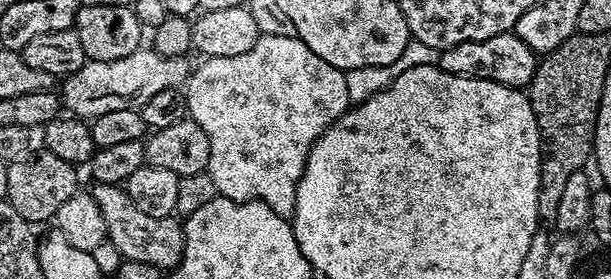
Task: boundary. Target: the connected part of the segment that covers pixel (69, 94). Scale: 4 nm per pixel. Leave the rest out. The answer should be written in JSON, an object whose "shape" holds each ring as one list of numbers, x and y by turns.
{"shape":[[141,47,133,51,133,55,125,55,125,59,88,59,76,73,62,78,62,108,80,119,94,119,97,115,106,115,109,111,142,110,143,105,153,99,153,95,159,94,160,91,179,89,186,82,189,76,187,63,187,57,166,57,156,53,151,47]]}

